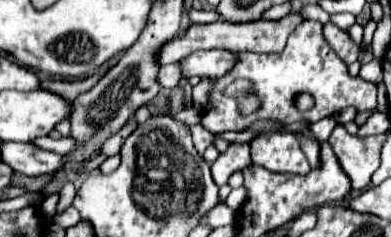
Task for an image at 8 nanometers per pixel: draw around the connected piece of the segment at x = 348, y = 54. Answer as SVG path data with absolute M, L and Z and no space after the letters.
M326 22L324 24L324 38L330 44L330 48L340 56L340 60L344 60L346 64L352 64L358 58L360 48L352 42L352 38L348 36L346 30L340 30L332 22Z

